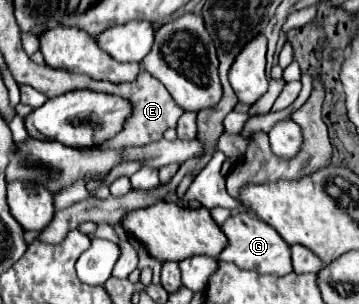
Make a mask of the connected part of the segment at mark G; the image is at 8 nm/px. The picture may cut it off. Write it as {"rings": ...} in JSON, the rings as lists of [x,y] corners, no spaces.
{"rings":[[[240,212],[236,216],[230,216],[220,230],[224,232],[228,244],[226,248],[220,252],[218,260],[224,262],[232,262],[242,270],[254,270],[260,274],[290,274],[292,272],[292,260],[290,260],[290,246],[284,244],[284,240],[278,236],[278,232],[268,226],[266,222],[262,222],[260,218],[250,216],[248,212]]]}

